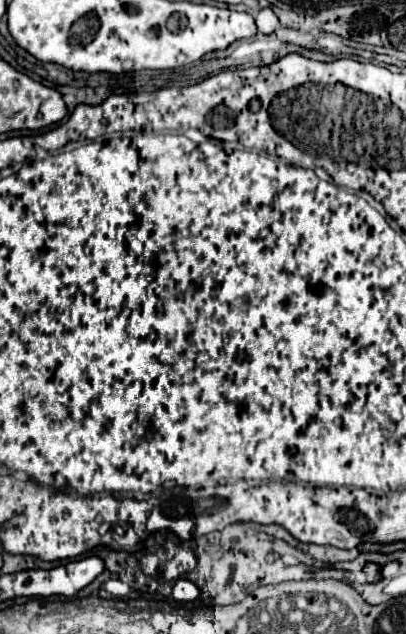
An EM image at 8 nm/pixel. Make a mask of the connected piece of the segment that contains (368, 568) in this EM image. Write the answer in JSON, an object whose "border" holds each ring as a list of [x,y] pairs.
{"border":[[[367,561],[365,567],[363,567],[363,573],[365,573],[367,583],[377,583],[379,579],[383,579],[383,565],[373,563],[373,561]]]}

